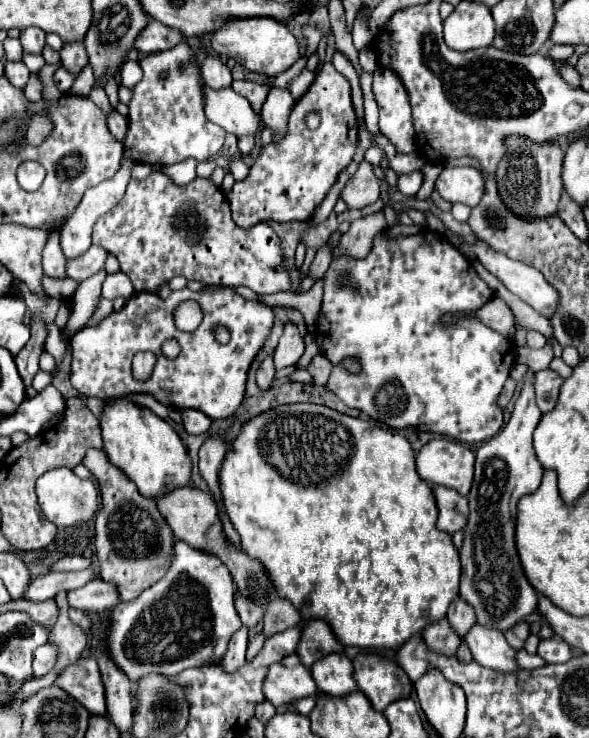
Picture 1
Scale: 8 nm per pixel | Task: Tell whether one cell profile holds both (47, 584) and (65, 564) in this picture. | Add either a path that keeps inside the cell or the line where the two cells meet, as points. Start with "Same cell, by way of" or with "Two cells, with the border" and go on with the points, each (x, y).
Two cells, with the border (50, 572), (56, 573), (83, 571), (83, 569), (87, 569), (87, 567), (90, 567), (90, 565), (95, 563)

